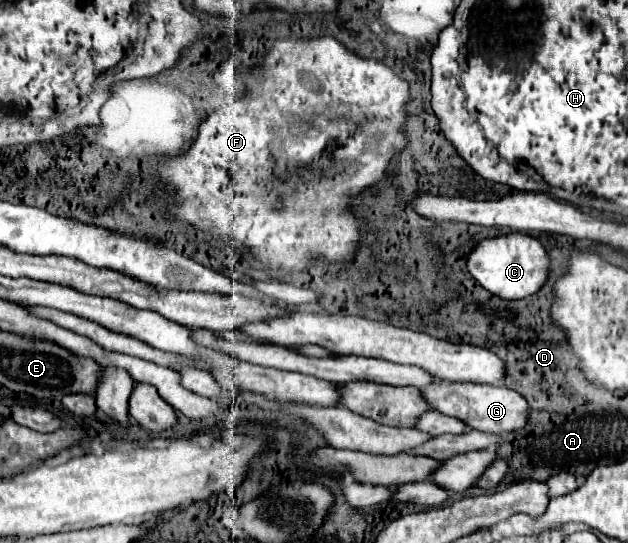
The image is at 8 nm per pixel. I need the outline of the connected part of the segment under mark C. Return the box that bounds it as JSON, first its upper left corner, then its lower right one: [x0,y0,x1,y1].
[468,232,548,300]

